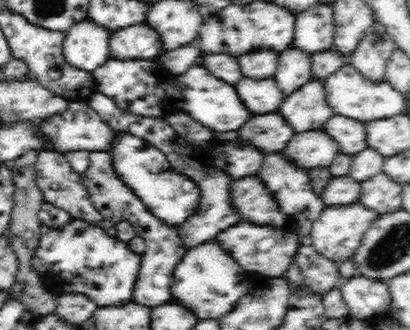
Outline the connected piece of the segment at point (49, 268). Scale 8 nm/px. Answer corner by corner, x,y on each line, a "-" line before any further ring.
72,219
61,229
42,225
39,245
34,247
33,265
54,294
84,294
100,307
133,300
142,254
132,252
127,243
106,233
106,228

